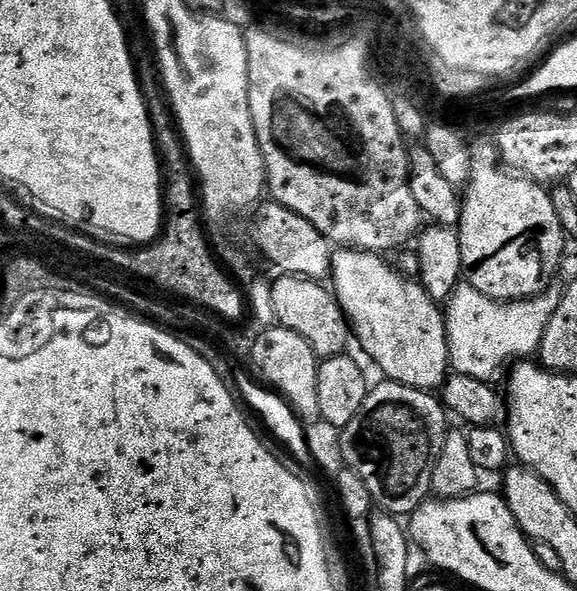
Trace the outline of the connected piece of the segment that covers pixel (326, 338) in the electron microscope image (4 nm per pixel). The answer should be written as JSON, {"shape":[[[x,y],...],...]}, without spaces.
{"shape":[[[281,274],[279,278],[271,284],[277,324],[298,333],[298,337],[306,337],[321,360],[345,354],[349,350],[350,324],[335,294],[323,282],[315,279],[285,274]]]}

